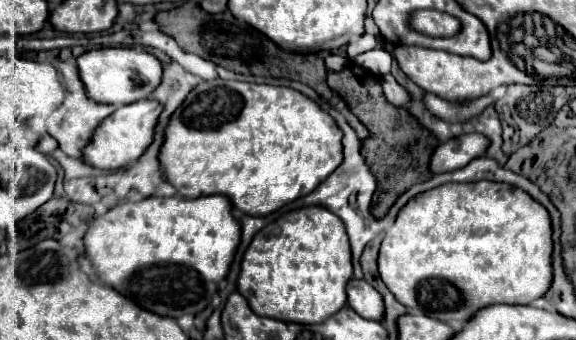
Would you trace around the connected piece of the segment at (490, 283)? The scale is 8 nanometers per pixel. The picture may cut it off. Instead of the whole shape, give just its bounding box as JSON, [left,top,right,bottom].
[378,181,552,323]

